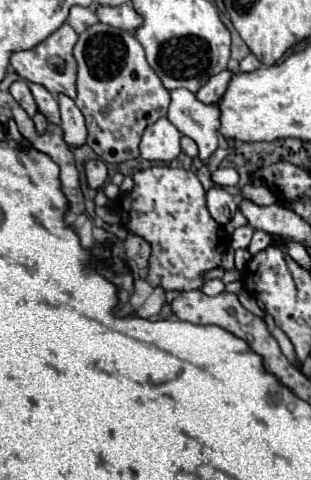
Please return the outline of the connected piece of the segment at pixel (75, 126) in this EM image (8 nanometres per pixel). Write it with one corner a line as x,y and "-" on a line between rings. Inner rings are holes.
59,95
57,101
59,101
59,109
61,109
61,131
63,131
65,143
69,147
81,147
81,145
85,145
87,129
85,129
85,119
83,119
81,111
65,95

